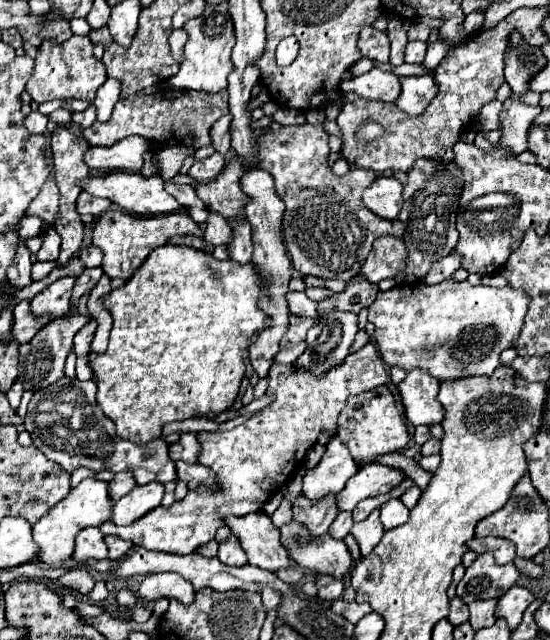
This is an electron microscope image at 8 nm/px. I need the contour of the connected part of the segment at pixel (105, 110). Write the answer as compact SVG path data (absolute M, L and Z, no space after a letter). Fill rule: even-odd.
M108 78L96 92L96 98L94 98L94 108L96 108L96 120L98 122L108 122L110 120L110 114L118 102L118 96L120 96L120 82L118 80L112 80Z

